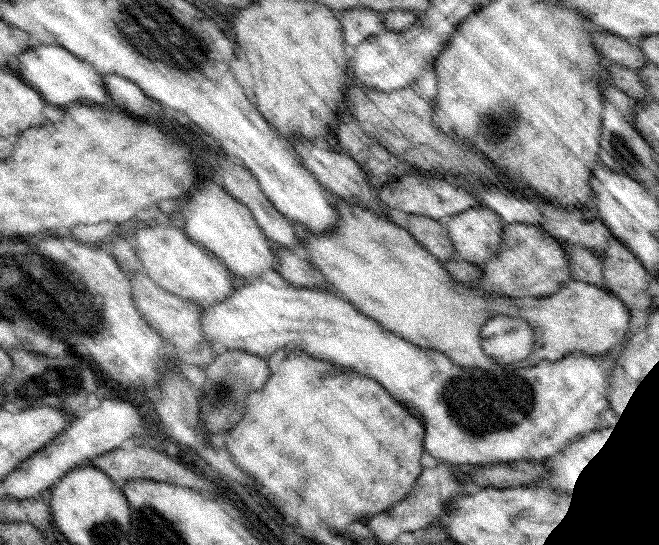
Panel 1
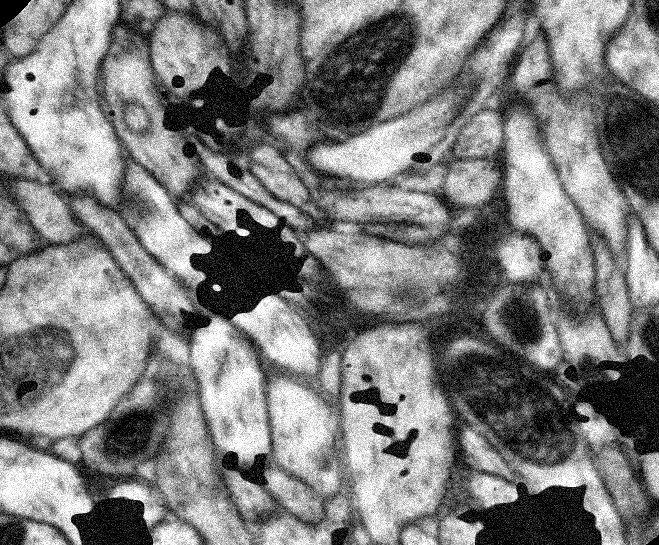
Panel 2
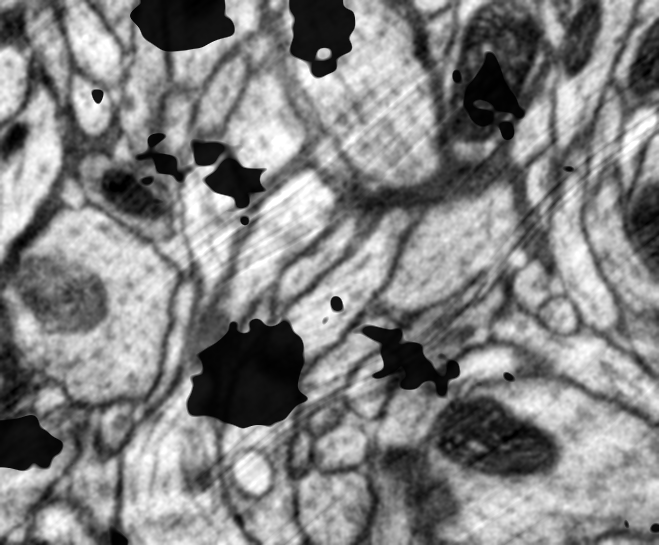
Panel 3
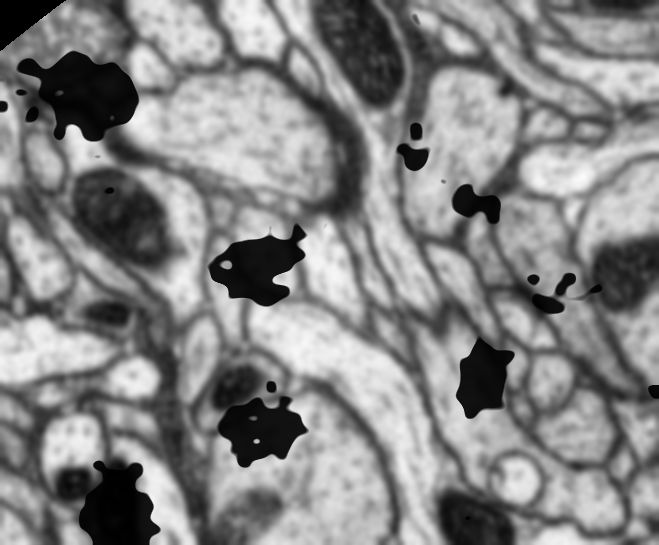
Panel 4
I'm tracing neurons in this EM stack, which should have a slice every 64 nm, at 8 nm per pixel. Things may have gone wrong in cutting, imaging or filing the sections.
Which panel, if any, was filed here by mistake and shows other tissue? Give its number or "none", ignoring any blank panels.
none

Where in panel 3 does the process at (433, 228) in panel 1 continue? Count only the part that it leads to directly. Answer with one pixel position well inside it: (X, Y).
(330, 415)

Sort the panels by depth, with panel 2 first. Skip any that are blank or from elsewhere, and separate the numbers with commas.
2, 3, 4, 1

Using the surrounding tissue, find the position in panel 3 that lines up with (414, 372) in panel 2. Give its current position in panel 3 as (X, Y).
(426, 134)

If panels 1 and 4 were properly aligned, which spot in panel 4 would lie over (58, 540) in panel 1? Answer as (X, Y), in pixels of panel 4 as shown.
(30, 465)

